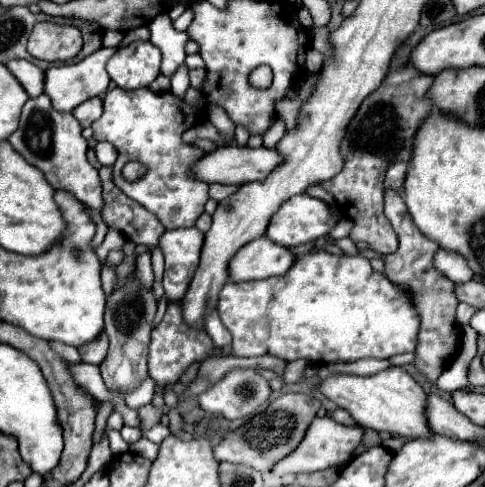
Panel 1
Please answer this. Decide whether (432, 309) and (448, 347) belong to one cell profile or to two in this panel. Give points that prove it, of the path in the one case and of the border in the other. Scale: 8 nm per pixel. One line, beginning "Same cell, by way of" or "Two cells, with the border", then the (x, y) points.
Same cell, by way of (444, 327)

